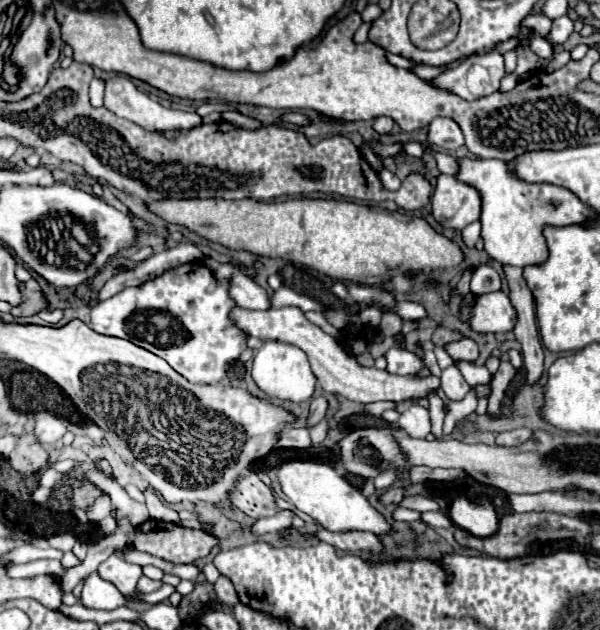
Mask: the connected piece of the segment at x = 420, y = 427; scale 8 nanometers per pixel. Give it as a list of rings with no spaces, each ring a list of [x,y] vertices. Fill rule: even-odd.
[[[414,403],[410,409],[406,409],[400,419],[398,419],[398,425],[410,435],[410,437],[418,437],[418,439],[424,439],[428,433],[430,433],[430,415],[428,415],[428,409]]]

